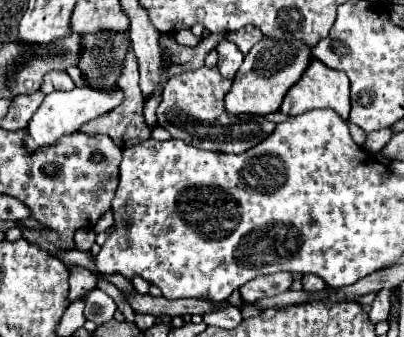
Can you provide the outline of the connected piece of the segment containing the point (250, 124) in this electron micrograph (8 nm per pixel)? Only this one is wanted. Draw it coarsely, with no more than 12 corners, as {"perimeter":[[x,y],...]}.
{"perimeter":[[218,68],[164,84],[156,112],[172,138],[242,154],[272,134],[264,116],[230,116]]}

